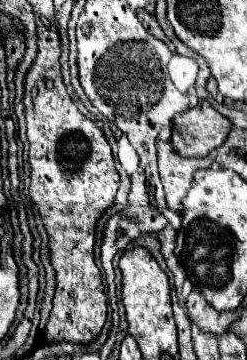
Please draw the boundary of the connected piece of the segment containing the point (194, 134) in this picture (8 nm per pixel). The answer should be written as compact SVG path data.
M201 99L197 107L173 119L171 145L181 157L207 157L215 147L223 145L229 131L229 119Z

